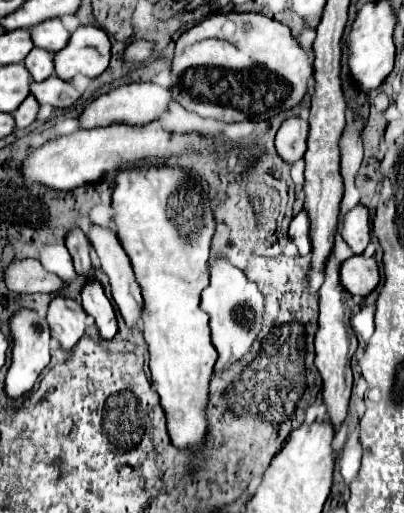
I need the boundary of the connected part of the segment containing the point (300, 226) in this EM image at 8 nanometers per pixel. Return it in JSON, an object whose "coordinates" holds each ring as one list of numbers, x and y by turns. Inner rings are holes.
{"coordinates":[[301,210,291,226,289,226,289,238,291,242,297,246,299,254,301,256,307,256,311,252,311,238,309,238,309,230,311,230,311,224,309,224,309,214,305,210]]}

